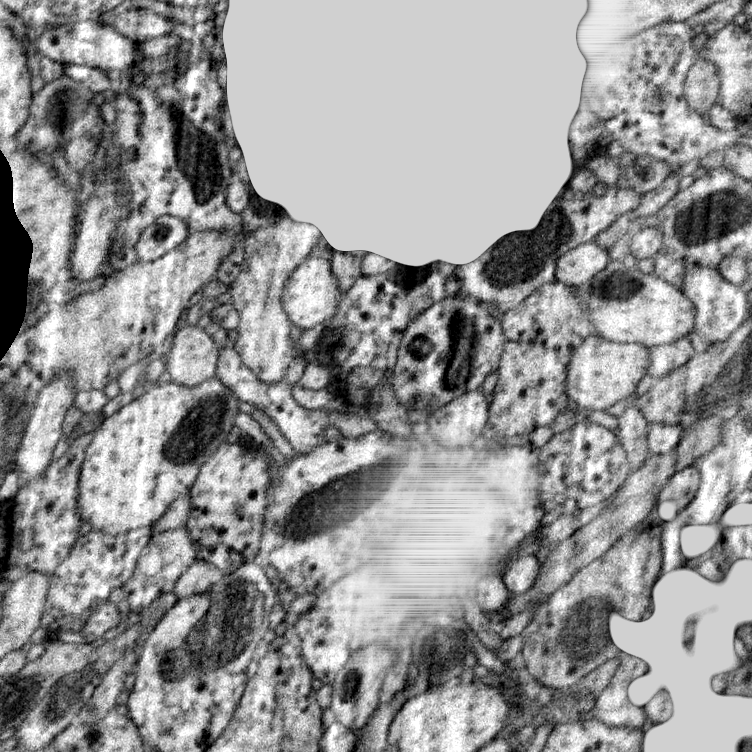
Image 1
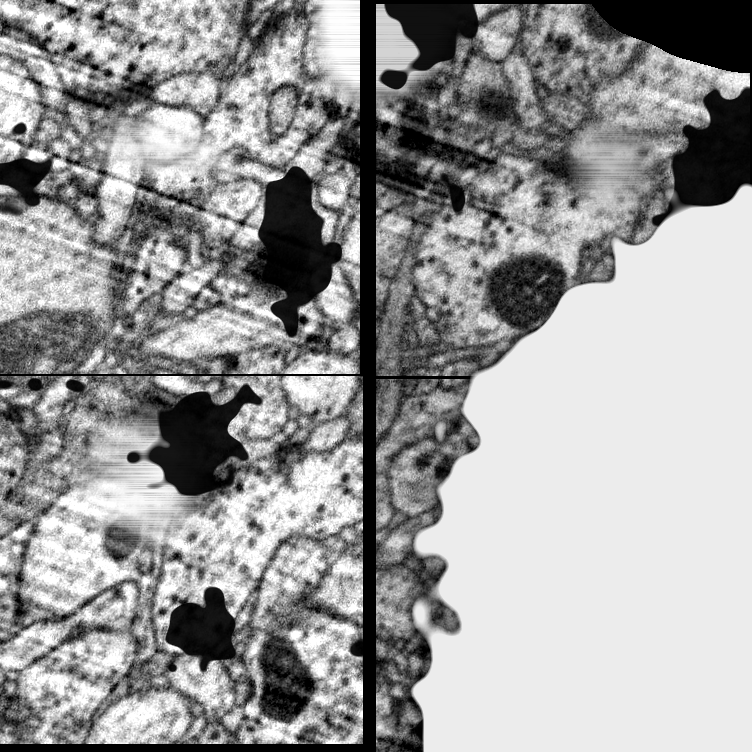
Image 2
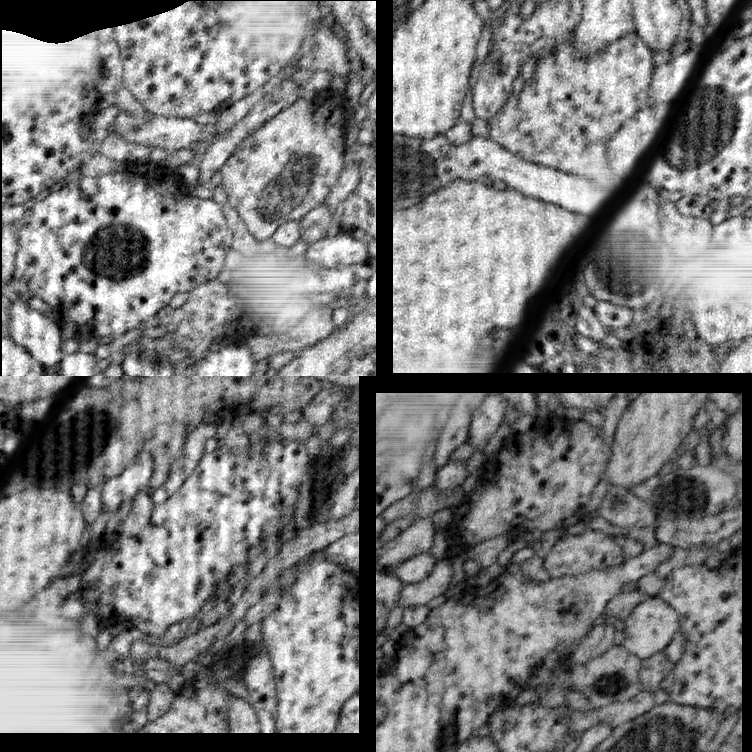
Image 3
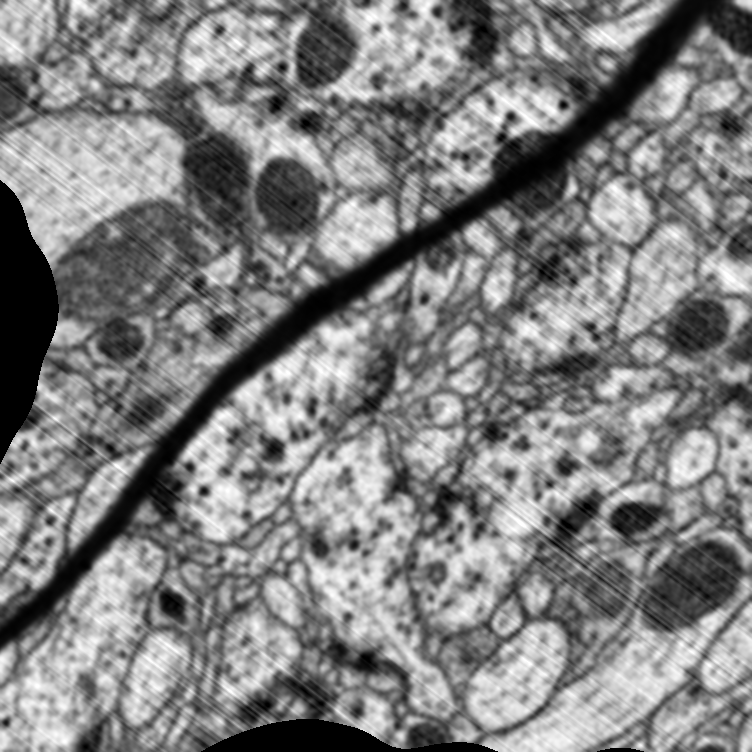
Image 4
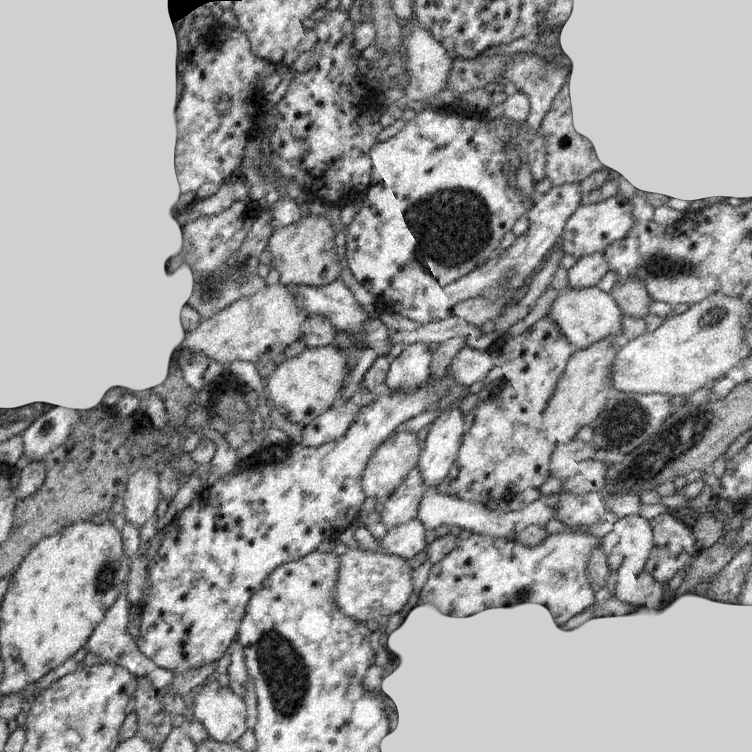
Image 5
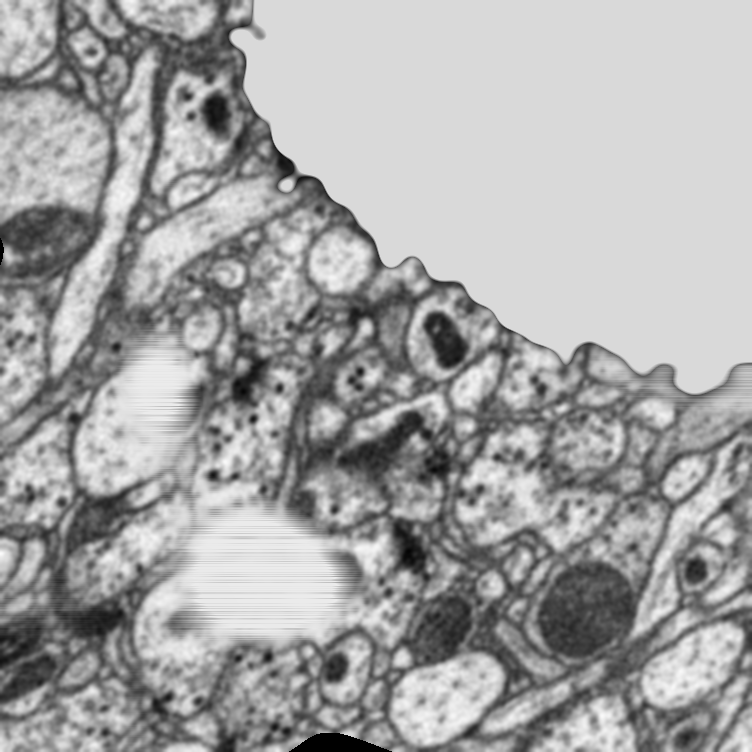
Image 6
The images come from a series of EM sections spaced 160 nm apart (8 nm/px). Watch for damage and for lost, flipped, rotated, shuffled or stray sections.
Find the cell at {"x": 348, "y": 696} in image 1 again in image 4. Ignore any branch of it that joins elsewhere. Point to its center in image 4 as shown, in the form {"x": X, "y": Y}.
{"x": 366, "y": 718}

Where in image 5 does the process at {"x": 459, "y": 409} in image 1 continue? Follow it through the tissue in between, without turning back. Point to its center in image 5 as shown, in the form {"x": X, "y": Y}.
{"x": 447, "y": 432}

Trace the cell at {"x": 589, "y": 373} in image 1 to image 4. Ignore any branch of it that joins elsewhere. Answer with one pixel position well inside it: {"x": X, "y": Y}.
{"x": 663, "y": 272}

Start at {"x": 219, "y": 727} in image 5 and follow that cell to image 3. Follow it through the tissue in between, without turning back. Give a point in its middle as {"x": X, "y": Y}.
{"x": 244, "y": 726}

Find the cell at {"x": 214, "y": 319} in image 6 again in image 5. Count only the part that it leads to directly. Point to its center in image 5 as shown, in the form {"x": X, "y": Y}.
{"x": 143, "y": 492}

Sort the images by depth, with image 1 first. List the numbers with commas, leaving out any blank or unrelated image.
1, 6, 2, 5, 4, 3

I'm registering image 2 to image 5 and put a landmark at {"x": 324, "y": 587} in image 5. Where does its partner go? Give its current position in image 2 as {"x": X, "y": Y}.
{"x": 328, "y": 582}

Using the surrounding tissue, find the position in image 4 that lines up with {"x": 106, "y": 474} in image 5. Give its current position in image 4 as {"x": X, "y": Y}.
{"x": 187, "y": 385}

